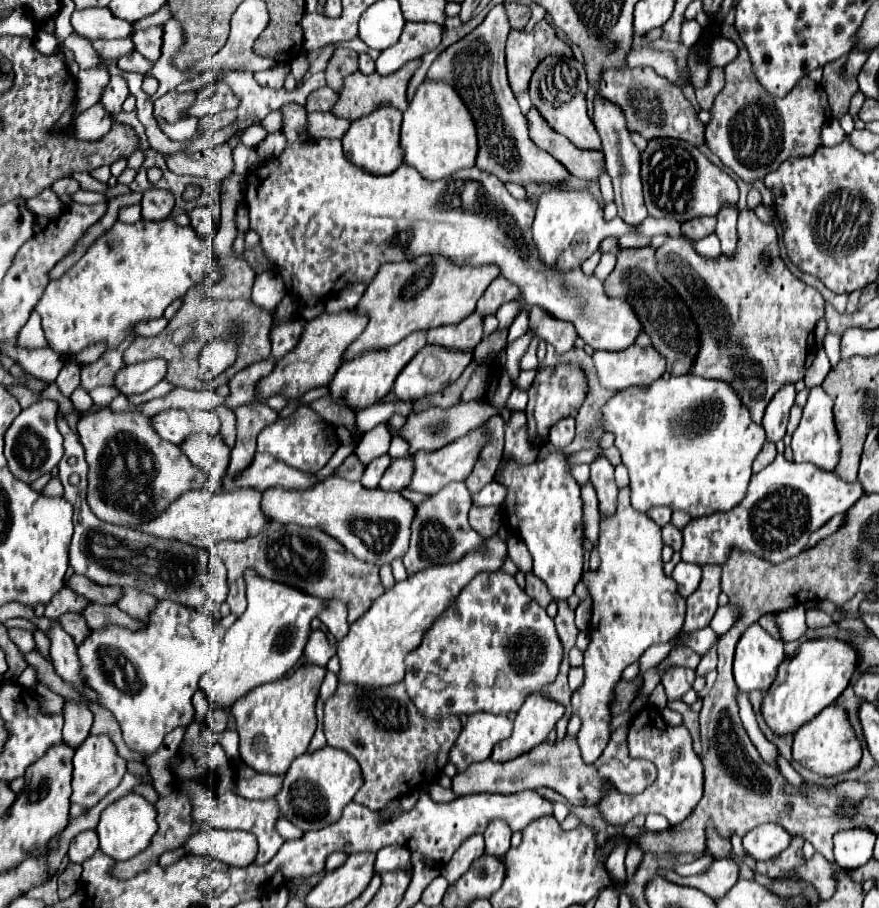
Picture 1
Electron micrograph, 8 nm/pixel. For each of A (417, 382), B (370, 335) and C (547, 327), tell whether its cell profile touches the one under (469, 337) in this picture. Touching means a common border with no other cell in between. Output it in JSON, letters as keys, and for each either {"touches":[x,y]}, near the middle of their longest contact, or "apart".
{"A":{"touches":[449,348]},"B":{"touches":[452,323]},"C":"apart"}

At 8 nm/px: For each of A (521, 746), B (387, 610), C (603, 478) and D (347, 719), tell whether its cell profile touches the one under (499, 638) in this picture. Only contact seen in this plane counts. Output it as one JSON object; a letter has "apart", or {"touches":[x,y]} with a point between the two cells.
{"A":{"touches":[526,698]},"B":{"touches":[443,615]},"C":"apart","D":{"touches":[420,712]}}

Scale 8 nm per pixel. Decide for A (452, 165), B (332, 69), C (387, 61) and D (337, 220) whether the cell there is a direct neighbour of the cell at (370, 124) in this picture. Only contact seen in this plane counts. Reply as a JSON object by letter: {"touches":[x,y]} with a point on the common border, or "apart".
{"A":{"touches":[399,137]},"B":"apart","C":"apart","D":{"touches":[363,167]}}

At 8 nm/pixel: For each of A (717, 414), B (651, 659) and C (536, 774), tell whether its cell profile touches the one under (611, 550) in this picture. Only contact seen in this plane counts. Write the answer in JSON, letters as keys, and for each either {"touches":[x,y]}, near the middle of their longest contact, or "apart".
{"A":{"touches":[632,504]},"B":{"touches":[655,644]},"C":{"touches":[598,756]}}

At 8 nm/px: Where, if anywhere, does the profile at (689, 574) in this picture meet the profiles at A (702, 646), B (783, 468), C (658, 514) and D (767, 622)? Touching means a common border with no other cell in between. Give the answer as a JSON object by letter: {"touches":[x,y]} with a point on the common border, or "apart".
{"A":"apart","B":{"touches":[692,563]},"C":"apart","D":"apart"}

